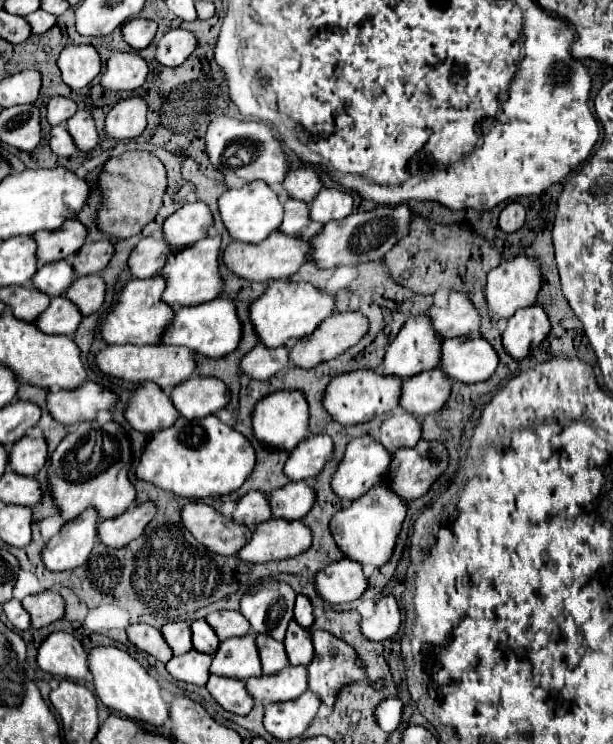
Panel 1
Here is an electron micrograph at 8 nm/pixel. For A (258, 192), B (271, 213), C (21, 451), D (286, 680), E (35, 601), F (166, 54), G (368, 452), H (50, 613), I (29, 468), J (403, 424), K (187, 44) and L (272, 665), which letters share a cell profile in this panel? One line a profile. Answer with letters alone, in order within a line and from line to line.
A B
C I
D
E H
F K
G
J
L

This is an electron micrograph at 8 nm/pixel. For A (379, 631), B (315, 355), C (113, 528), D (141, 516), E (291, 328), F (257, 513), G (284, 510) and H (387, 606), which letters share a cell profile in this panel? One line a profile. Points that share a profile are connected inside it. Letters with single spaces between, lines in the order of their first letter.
A H
B
C D
E
F
G

